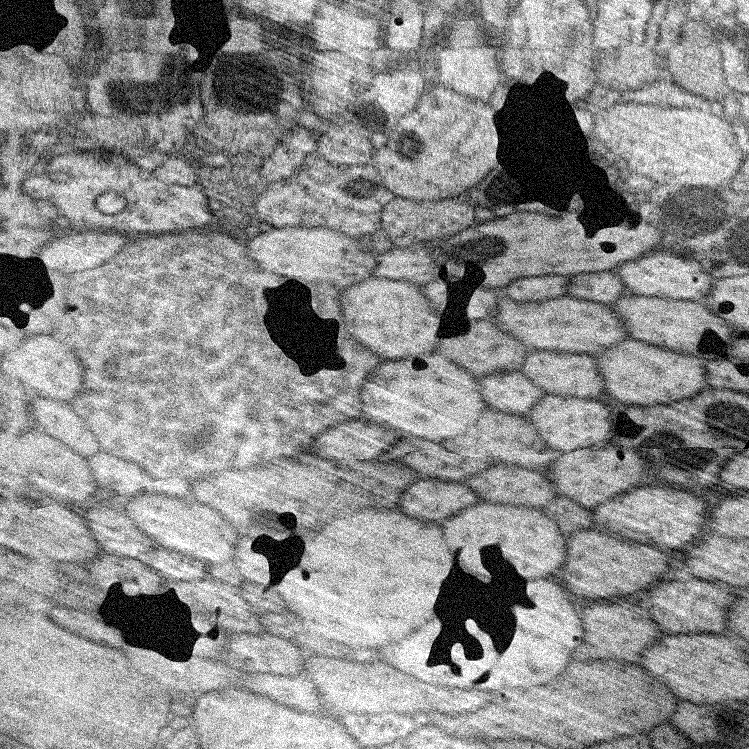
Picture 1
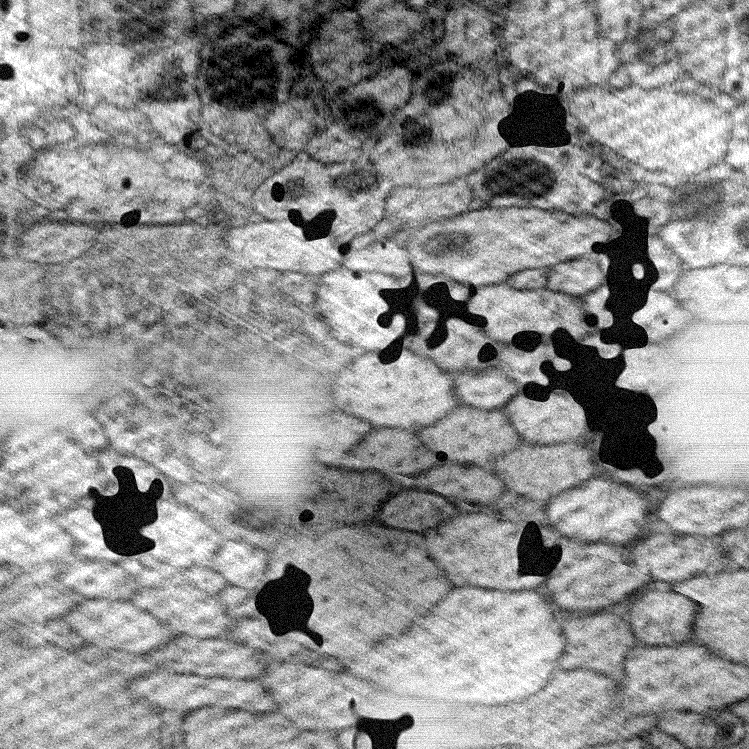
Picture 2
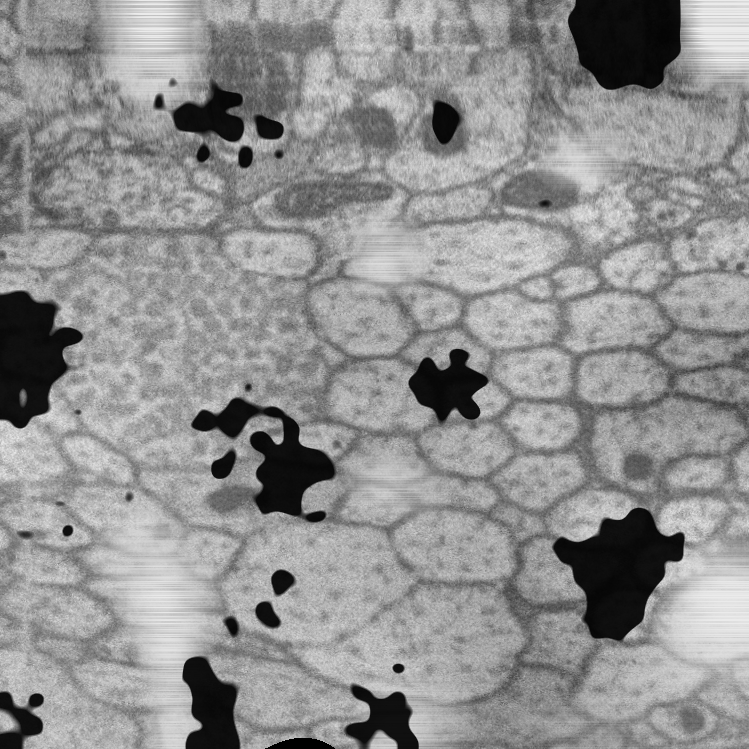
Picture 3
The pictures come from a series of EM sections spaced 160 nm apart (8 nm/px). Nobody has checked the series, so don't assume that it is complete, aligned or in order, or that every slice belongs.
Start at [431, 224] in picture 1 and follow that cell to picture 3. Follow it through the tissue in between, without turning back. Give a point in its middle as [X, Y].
[470, 202]

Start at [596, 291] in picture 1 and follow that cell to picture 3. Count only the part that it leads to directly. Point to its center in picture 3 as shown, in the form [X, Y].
[574, 280]

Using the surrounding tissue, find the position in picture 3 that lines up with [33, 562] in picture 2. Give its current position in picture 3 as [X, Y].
[18, 555]

